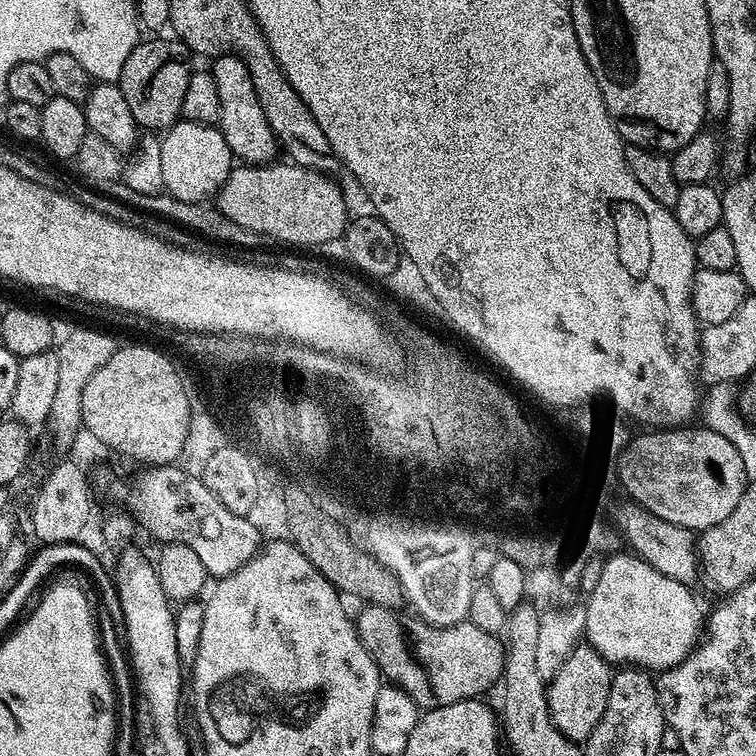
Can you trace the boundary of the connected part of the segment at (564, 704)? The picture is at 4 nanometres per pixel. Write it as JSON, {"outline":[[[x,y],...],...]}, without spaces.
{"outline":[[[578,646],[562,662],[562,670],[547,681],[548,710],[554,726],[567,740],[583,742],[598,726],[602,710],[606,710],[606,698],[612,689],[613,669],[591,646]]]}

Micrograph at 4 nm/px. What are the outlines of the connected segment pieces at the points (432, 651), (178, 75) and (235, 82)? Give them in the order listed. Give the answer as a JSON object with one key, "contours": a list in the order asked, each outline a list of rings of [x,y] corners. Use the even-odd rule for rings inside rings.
{"contours":[[[[471,622],[452,624],[448,628],[425,627],[424,637],[416,644],[416,656],[428,671],[428,680],[420,680],[415,691],[432,688],[436,704],[453,704],[479,697],[492,683],[504,675],[506,644],[497,633],[478,630]]],[[[141,39],[130,58],[126,58],[126,66],[122,66],[118,81],[122,98],[126,98],[126,106],[130,106],[130,114],[134,114],[141,129],[167,130],[181,119],[182,98],[186,98],[186,86],[194,68],[188,65],[188,49],[179,42],[169,40]]],[[[218,56],[211,61],[210,71],[218,86],[218,106],[220,107],[221,134],[226,138],[226,146],[230,146],[233,157],[248,166],[267,164],[278,152],[276,136],[270,130],[270,122],[266,122],[266,114],[262,114],[262,102],[258,102],[258,94],[254,90],[252,70],[247,68],[237,56]]]]}

